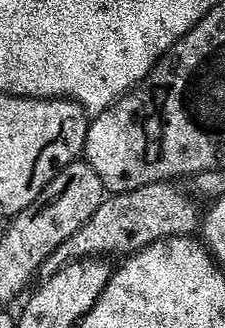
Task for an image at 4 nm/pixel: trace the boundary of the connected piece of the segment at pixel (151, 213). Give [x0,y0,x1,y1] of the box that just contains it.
[51,182,202,268]

